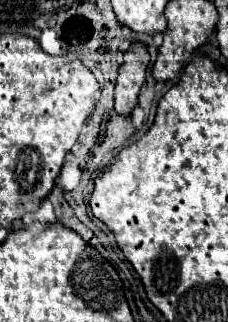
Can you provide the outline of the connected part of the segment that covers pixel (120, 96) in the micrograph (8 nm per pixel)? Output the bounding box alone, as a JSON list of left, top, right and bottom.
[115,43,149,115]

